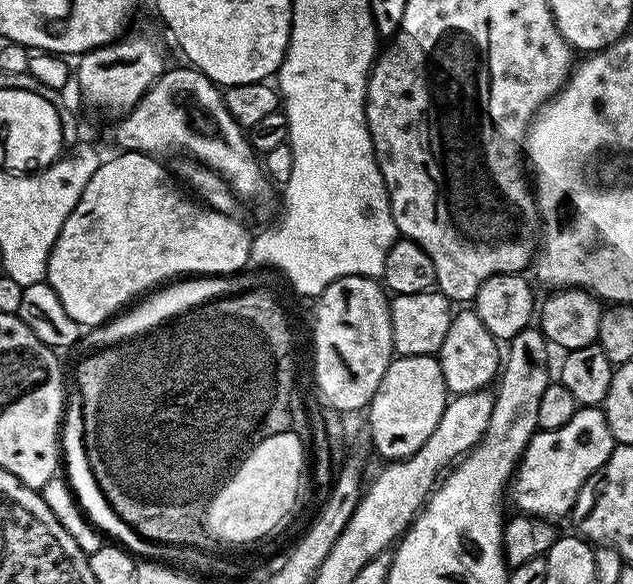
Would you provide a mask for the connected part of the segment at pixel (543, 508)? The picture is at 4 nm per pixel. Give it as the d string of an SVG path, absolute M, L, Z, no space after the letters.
M582 406L564 426L556 430L535 432L528 442L518 471L512 481L512 500L519 513L536 516L547 522L557 521L557 516L569 517L582 489L582 483L604 466L616 447L612 430L608 430L606 413L598 406Z

